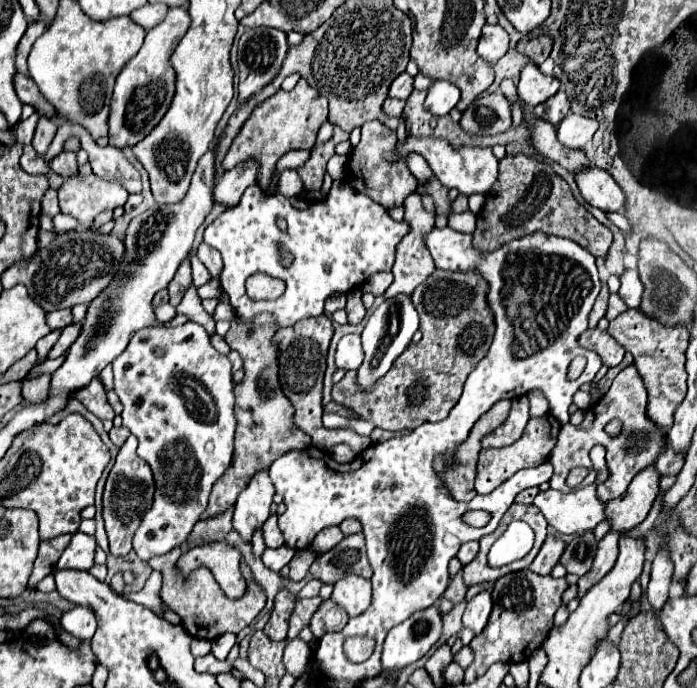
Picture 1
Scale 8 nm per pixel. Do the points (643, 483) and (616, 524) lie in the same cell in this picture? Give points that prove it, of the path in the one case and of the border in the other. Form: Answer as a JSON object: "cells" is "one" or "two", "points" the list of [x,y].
{"cells":"one","points":[[637,506]]}

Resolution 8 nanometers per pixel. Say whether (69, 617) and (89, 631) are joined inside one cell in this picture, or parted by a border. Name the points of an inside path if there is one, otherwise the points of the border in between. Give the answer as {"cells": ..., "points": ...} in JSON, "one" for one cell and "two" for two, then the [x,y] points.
{"cells":"one","points":[[78,629]]}

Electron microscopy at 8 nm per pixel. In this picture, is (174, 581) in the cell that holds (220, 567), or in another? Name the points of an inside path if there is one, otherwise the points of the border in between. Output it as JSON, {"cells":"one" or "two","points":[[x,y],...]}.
{"cells":"two","points":[[182,554],[177,561],[177,567],[185,577],[189,576],[196,568],[205,566],[211,570],[219,587],[227,594]]}

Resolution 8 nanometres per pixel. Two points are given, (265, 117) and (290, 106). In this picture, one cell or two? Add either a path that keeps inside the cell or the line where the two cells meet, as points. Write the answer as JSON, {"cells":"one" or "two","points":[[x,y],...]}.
{"cells":"one","points":[[279,115]]}

